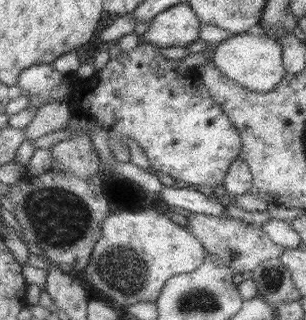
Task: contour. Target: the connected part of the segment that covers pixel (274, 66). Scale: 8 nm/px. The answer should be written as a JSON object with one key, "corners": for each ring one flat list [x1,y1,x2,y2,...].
{"corners":[[243,33,227,38,214,49,212,61,215,68,227,76,227,79,257,92,273,90,287,74,284,70,281,44,267,35]]}

